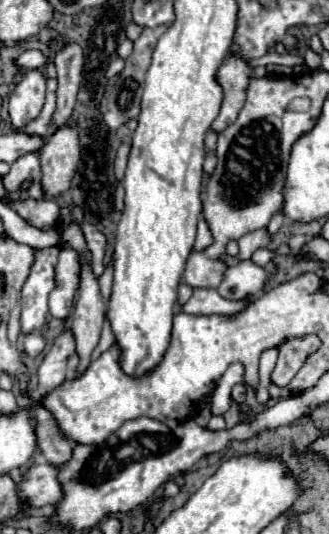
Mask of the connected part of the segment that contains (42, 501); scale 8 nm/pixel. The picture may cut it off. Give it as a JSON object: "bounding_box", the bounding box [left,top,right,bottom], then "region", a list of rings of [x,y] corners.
{"bounding_box":[17,464,63,508],"region":[[[35,464],[27,470],[23,480],[17,484],[19,498],[35,508],[55,504],[63,498],[63,488],[57,478],[59,470],[51,464]]]}

